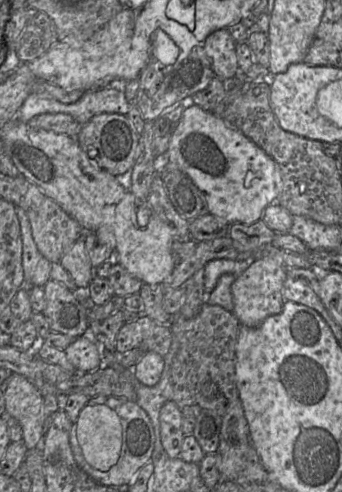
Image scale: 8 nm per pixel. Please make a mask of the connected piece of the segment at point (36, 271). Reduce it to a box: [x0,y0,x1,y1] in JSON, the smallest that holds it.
[16,207,51,287]

